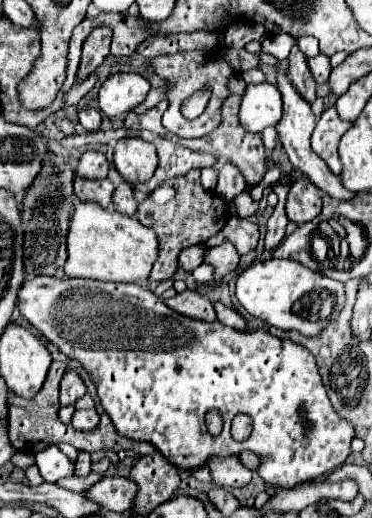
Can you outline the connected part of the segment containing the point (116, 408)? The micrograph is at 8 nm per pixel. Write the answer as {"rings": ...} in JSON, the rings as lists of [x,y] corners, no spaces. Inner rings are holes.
{"rings":[[[40,275],[40,277],[34,277],[32,281],[24,281],[20,293],[18,293],[18,307],[22,311],[22,315],[48,339],[52,341],[54,345],[60,347],[60,351],[64,355],[68,355],[70,359],[76,359],[80,361],[86,371],[90,373],[96,389],[98,389],[98,397],[100,397],[100,403],[104,407],[104,411],[110,415],[116,431],[124,437],[130,437],[130,439],[136,439],[136,441],[150,441],[174,467],[178,469],[184,469],[184,471],[190,471],[190,469],[198,469],[198,467],[204,467],[206,461],[212,457],[212,455],[240,455],[240,451],[244,449],[250,449],[254,451],[258,457],[260,457],[260,465],[258,465],[258,475],[270,483],[270,485],[278,485],[282,489],[292,489],[296,485],[302,485],[306,481],[314,481],[318,477],[324,477],[328,475],[330,471],[338,469],[346,459],[348,455],[352,453],[350,451],[350,443],[352,439],[356,437],[354,433],[354,427],[346,421],[346,419],[340,419],[340,415],[336,415],[336,411],[332,409],[330,405],[330,399],[324,391],[324,385],[320,381],[320,375],[318,375],[318,367],[316,367],[316,359],[312,359],[312,353],[290,341],[290,339],[280,339],[280,337],[274,337],[270,335],[266,329],[248,329],[248,331],[236,331],[232,327],[226,327],[222,323],[204,323],[200,319],[190,319],[186,315],[180,315],[176,311],[172,311],[168,305],[164,305],[162,299],[158,299],[150,289],[142,289],[140,285],[132,285],[132,283],[104,283],[104,281],[92,281],[92,279],[54,279],[54,277],[48,277],[48,275]],[[208,409],[218,409],[224,417],[224,431],[220,437],[212,437],[206,429],[206,411]],[[300,409],[306,409],[306,421],[310,423],[310,427],[306,429],[306,423],[304,419],[300,417]],[[238,413],[246,413],[252,417],[252,433],[246,441],[242,443],[236,443],[230,435],[230,425],[232,425],[232,419],[234,415]]]}

